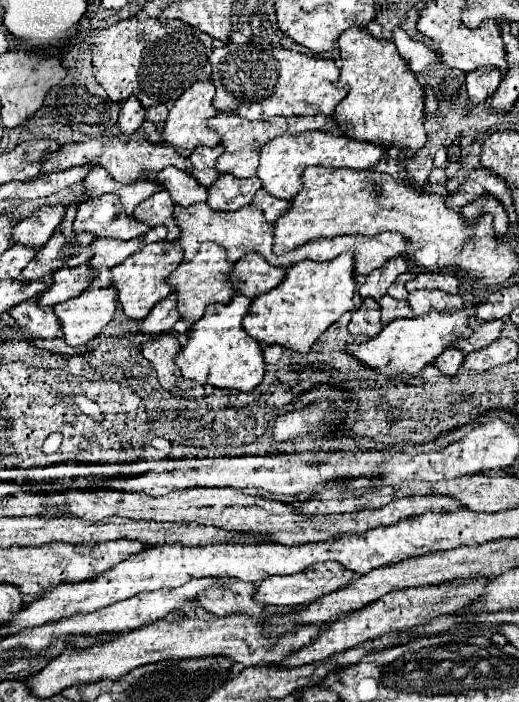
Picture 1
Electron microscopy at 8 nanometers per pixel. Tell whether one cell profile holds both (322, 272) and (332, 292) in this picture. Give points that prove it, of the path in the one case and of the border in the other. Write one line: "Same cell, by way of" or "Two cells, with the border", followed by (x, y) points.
Same cell, by way of (325, 282)

